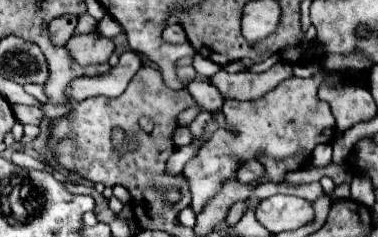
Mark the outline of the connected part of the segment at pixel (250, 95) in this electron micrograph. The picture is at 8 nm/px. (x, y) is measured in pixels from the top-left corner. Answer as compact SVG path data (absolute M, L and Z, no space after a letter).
M277 62L273 68L261 74L253 72L239 72L229 74L225 70L217 72L217 76L211 78L211 82L219 88L221 94L227 98L239 98L239 100L257 100L261 94L271 92L277 82L291 78L291 64Z

